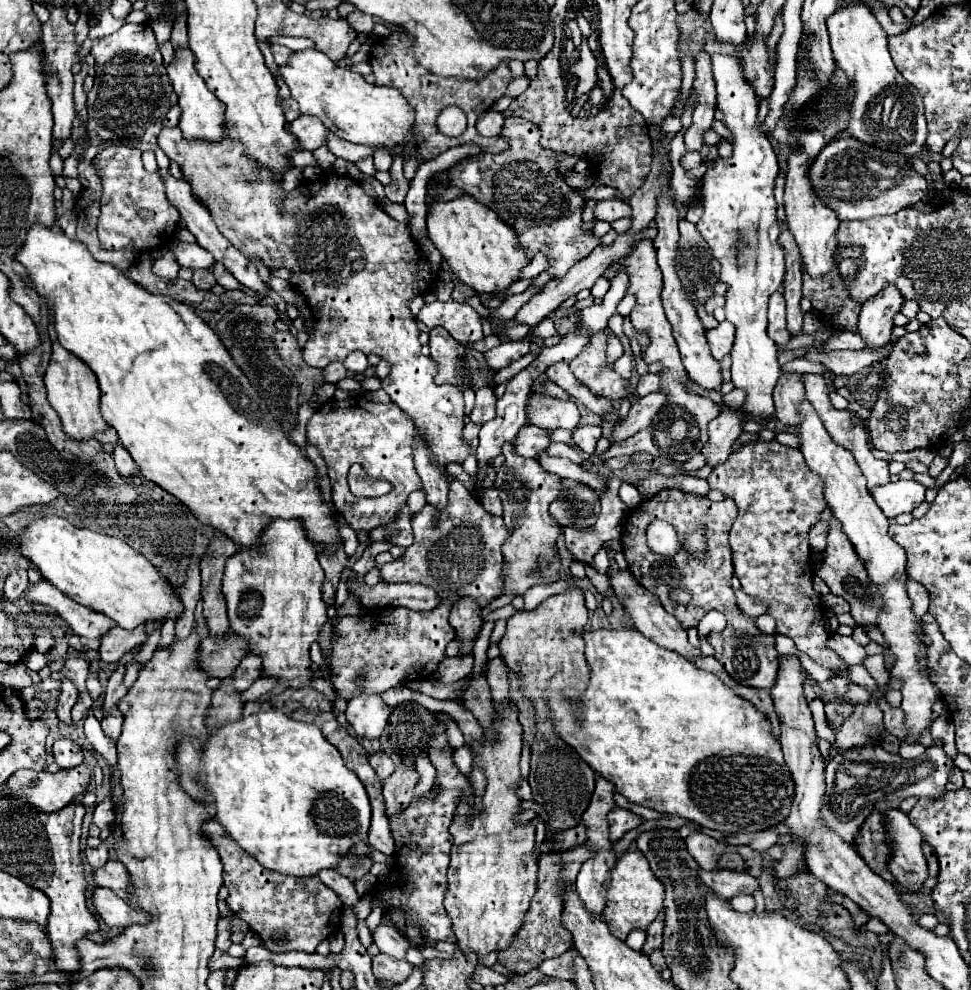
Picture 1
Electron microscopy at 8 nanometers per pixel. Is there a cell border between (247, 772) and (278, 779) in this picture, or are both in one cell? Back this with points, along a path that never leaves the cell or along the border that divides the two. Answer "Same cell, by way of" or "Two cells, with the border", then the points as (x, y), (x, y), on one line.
Same cell, by way of (263, 772)

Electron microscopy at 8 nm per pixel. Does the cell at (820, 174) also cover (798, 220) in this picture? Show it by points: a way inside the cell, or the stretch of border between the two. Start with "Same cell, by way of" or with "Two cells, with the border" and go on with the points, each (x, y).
Two cells, with the border (809, 165), (810, 185), (818, 194), (818, 197), (821, 197), (831, 207), (831, 210), (837, 213), (840, 221)

